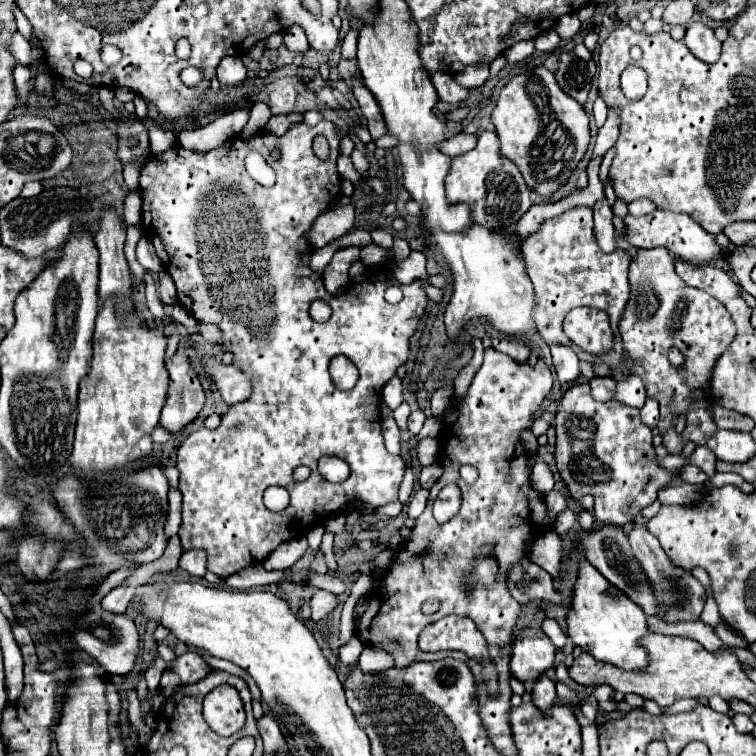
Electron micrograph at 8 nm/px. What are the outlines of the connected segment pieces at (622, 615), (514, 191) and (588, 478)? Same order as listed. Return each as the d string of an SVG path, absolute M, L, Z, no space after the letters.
M589 562L579 564L579 578L573 586L571 608L567 612L567 634L599 662L607 662L623 670L641 670L647 666L647 654L637 644L637 640L647 634L647 616Z
M481 132L477 138L479 142L475 150L451 160L449 176L445 178L447 200L449 204L467 204L471 208L473 222L489 228L491 232L497 232L497 228L511 228L531 208L531 190L527 188L519 168L511 160L501 156L495 132Z
M575 384L563 394L559 410L555 414L555 430L557 430L557 450L555 450L557 470L565 486L569 488L569 494L575 500L579 500L585 494L591 494L595 498L593 514L599 522L613 526L623 526L631 522L645 506L657 500L659 488L671 482L673 474L657 464L655 448L651 444L651 428L647 428L641 422L639 410L625 406L617 400L597 402L591 398L587 384Z

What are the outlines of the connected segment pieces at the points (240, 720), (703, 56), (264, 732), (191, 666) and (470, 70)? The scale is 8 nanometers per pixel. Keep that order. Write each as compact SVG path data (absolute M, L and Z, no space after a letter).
M219 686L205 696L203 716L211 730L221 736L231 736L245 724L241 698L231 686Z
M691 22L683 40L701 62L715 64L721 56L721 42L705 22Z
M263 714L259 720L257 720L257 728L259 728L259 734L263 738L263 744L265 744L265 752L277 752L277 748L281 748L283 744L283 732L277 724L277 720L273 720L273 716L269 714Z
M187 652L187 654L179 656L171 668L171 672L181 672L183 684L193 684L197 680L203 680L209 674L207 670L211 670L209 664L195 652Z
M485 64L467 66L461 74L455 74L455 80L465 88L479 88L489 80L489 68Z

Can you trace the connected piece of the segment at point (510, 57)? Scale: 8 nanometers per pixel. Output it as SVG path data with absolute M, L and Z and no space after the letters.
M526 40L515 43L504 52L504 57L508 63L516 64L528 58L535 51L535 40Z

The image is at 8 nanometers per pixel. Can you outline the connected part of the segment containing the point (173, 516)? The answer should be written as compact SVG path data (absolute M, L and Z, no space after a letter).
M171 486L171 490L169 490L169 514L167 514L167 522L165 522L167 542L177 534L179 524L181 524L181 492Z

